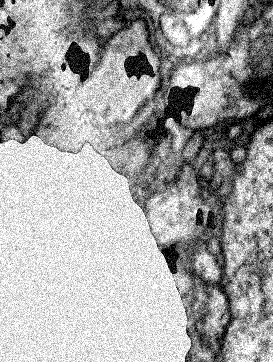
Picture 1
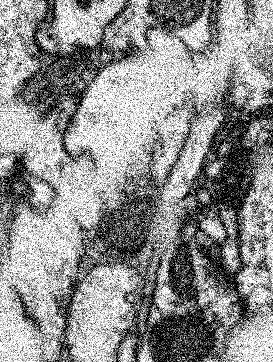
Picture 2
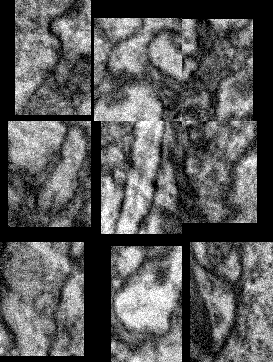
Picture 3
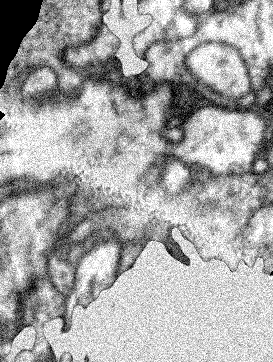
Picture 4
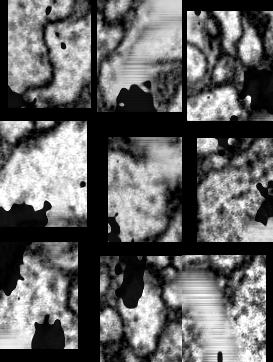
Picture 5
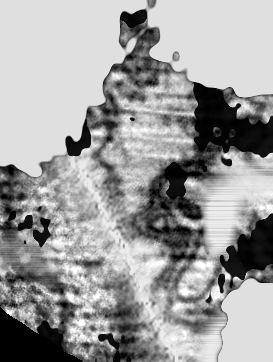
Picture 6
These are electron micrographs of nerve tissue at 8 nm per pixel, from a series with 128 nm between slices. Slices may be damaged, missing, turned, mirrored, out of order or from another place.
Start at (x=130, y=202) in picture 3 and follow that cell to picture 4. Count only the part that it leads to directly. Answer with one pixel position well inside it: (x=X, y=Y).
(x=95, y=278)

